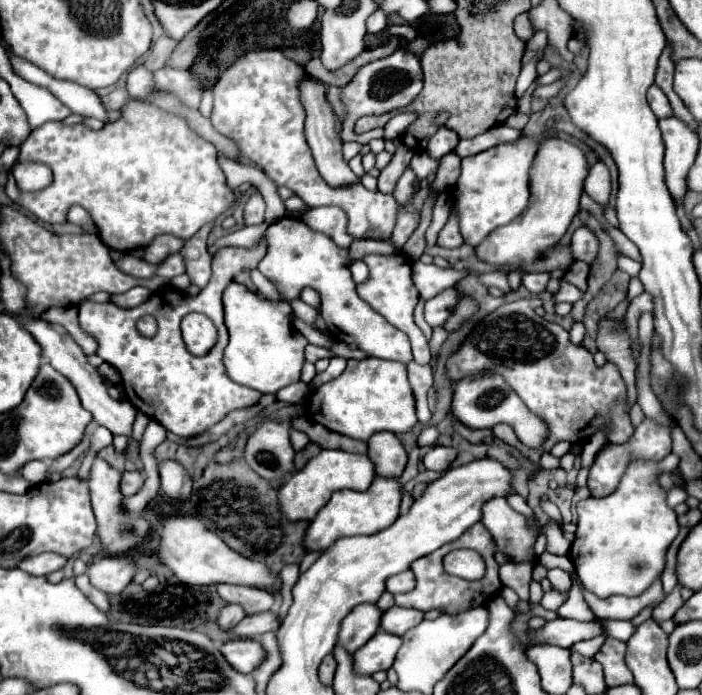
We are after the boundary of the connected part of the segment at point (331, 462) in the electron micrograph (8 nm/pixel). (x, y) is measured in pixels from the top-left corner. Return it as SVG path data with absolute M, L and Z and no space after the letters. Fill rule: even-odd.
M322 450L316 458L312 458L300 472L292 474L292 478L278 490L278 506L282 514L290 522L306 520L312 522L318 510L330 500L336 490L366 490L370 488L376 472L366 454L350 454L342 450Z

